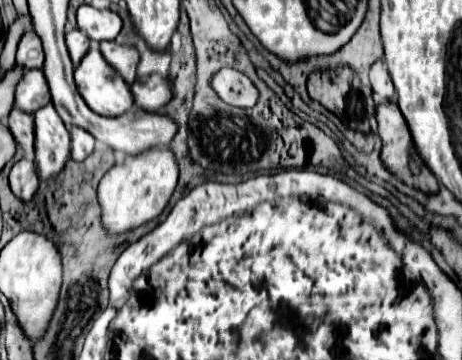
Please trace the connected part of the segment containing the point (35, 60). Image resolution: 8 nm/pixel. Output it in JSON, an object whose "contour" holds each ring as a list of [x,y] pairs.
{"contour":[[[28,30],[20,44],[18,44],[18,54],[16,62],[22,64],[24,68],[42,68],[44,64],[44,50],[42,50],[42,40],[34,30]]]}

